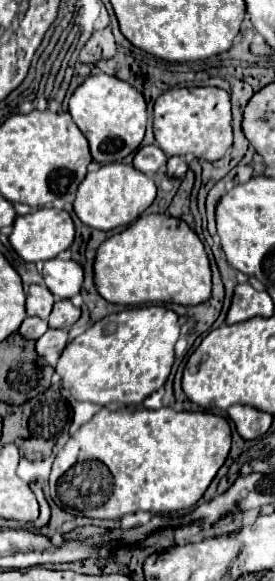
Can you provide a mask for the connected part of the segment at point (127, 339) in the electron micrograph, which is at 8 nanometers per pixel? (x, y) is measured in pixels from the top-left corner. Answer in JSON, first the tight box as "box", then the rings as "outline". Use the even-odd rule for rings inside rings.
{"box":[55,305,181,405],"outline":[[[163,305],[133,307],[99,319],[85,333],[69,341],[55,371],[61,375],[63,387],[77,401],[139,405],[165,385],[173,367],[173,347],[179,335],[181,325],[175,311]]]}

